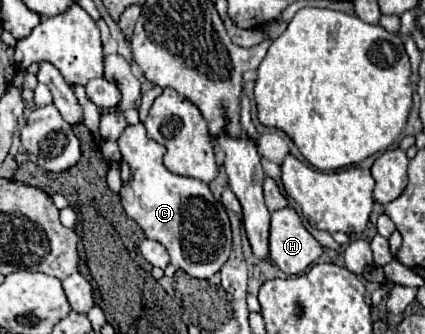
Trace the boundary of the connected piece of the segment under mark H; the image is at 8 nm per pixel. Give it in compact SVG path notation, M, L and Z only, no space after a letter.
M293 207L271 213L269 249L273 263L287 275L301 275L323 253Z

